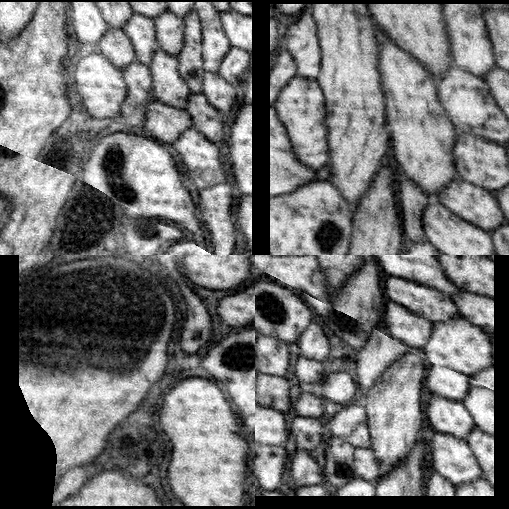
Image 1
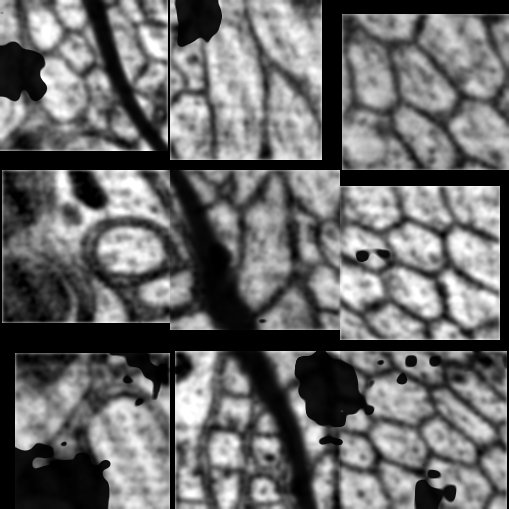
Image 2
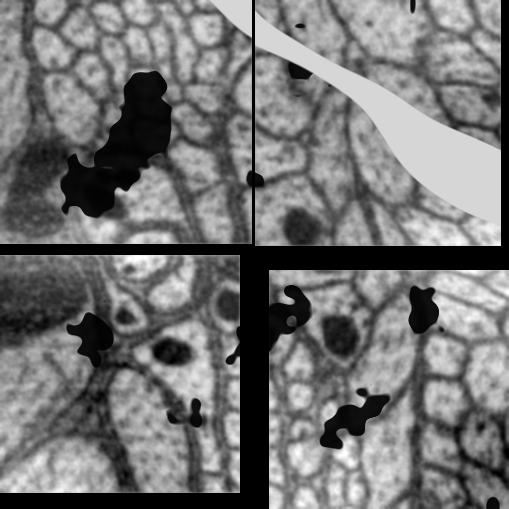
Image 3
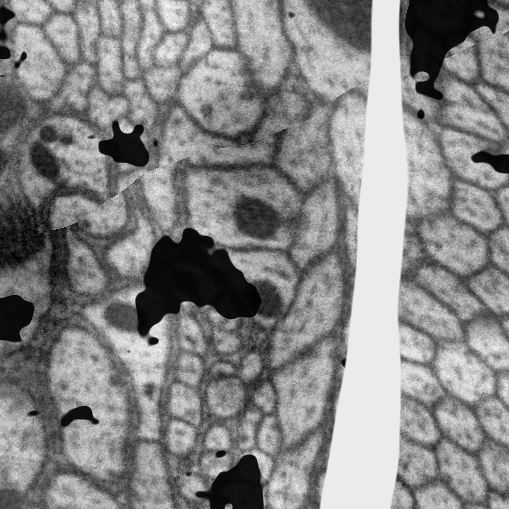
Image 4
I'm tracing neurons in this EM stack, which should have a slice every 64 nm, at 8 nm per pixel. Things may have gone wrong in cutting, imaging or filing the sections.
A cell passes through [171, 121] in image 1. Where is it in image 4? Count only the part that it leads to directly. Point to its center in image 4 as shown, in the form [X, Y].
[105, 110]

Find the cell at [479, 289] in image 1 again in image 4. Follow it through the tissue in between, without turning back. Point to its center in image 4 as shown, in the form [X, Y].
[505, 297]

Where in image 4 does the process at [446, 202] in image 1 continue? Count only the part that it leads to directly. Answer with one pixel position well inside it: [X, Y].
[476, 207]

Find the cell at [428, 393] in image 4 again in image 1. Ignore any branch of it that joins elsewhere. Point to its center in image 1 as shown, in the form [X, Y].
[445, 380]

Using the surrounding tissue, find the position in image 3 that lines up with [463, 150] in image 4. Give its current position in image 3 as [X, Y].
[466, 101]

